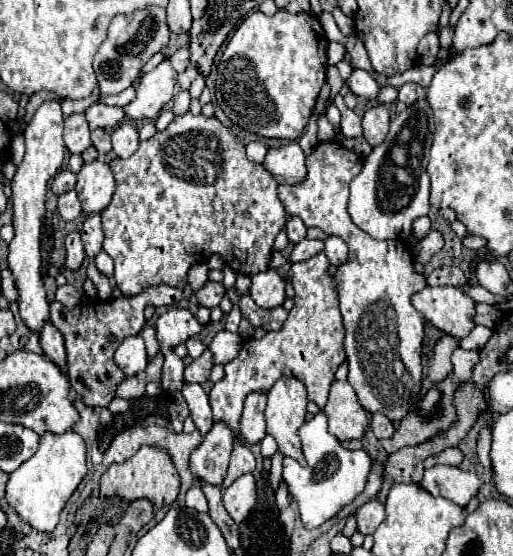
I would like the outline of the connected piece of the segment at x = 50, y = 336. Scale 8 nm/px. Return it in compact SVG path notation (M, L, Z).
M47 322L47 324L43 326L39 338L41 338L43 354L45 354L51 362L55 362L55 364L61 368L61 372L65 374L67 366L65 366L65 346L63 346L63 336L61 336L61 332L59 332L51 322Z

